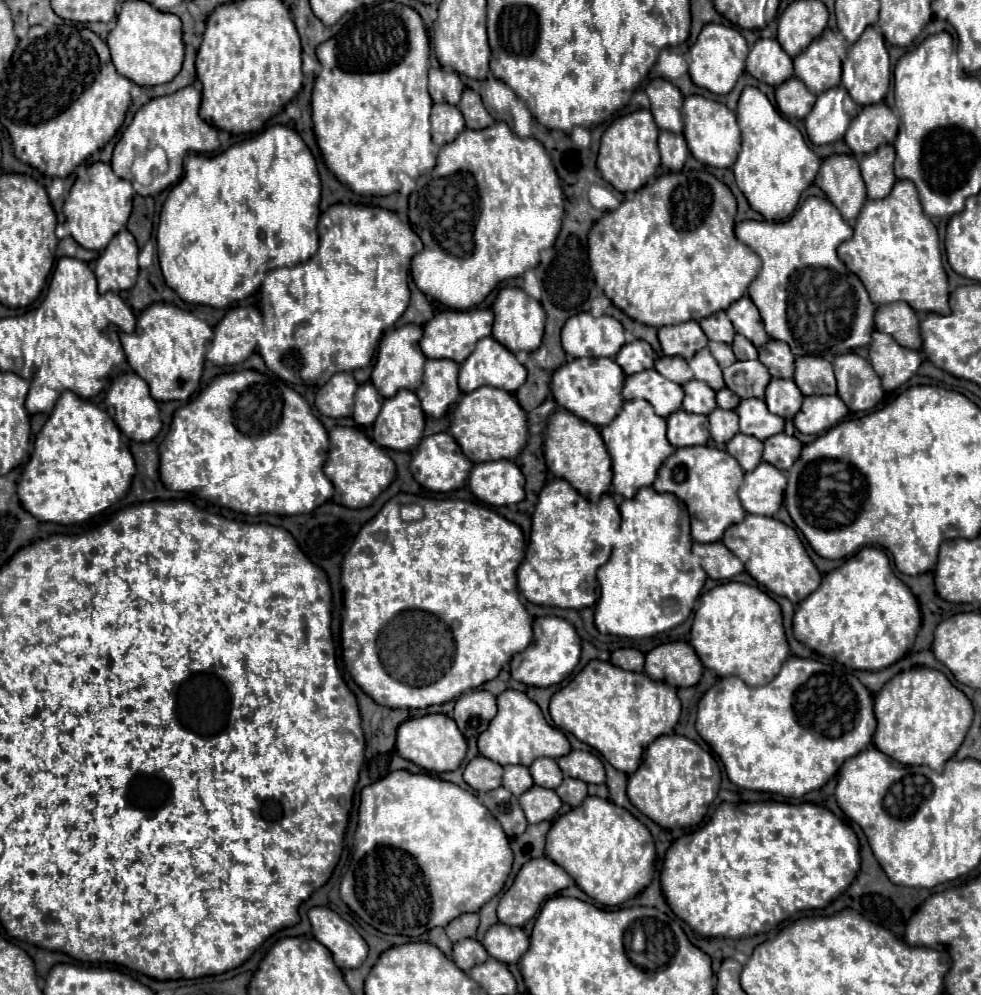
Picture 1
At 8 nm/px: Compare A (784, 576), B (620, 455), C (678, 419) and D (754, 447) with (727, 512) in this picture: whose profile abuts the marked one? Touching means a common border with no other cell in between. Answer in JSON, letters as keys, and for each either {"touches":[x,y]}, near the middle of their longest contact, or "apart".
{"A":{"touches":[732,525]},"B":{"touches":[660,465]},"C":{"touches":[692,445]},"D":{"touches":[734,458]}}

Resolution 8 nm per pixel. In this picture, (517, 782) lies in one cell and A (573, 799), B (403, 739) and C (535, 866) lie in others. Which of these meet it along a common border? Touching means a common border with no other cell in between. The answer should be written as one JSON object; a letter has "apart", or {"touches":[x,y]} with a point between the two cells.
{"A":"apart","B":"apart","C":"apart"}

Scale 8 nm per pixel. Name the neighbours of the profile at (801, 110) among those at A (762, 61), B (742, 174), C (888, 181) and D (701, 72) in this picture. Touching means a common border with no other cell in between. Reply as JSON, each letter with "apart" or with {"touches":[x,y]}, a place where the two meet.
{"A":{"touches":[784,81]},"B":{"touches":[781,114]},"C":"apart","D":"apart"}

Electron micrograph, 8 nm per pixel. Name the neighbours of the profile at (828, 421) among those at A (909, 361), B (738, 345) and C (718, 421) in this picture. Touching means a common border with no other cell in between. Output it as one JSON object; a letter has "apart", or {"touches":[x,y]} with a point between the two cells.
{"A":"apart","B":"apart","C":"apart"}

